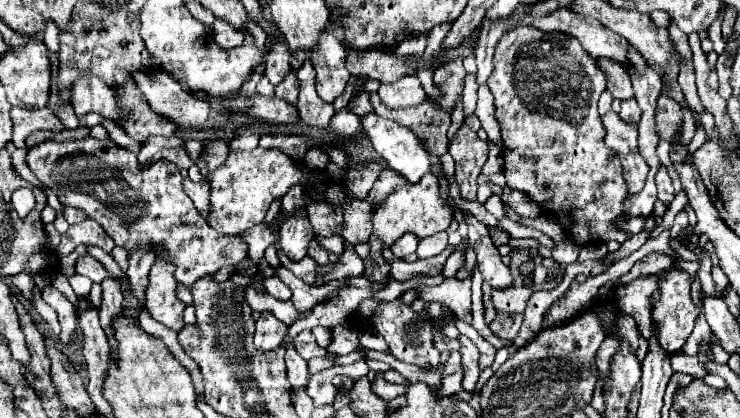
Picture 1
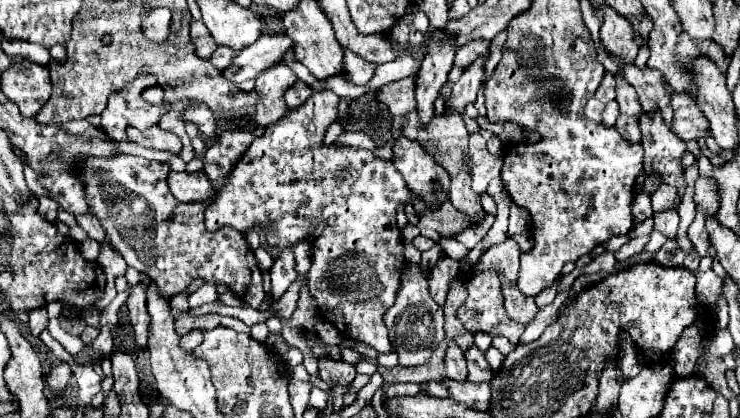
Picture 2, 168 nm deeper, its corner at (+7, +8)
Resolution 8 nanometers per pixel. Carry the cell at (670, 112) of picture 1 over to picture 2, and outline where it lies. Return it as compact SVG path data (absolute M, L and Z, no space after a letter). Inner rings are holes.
M690 94L672 96L672 108L674 108L672 132L678 134L682 140L696 140L710 134L708 120L700 110L698 102L692 100Z

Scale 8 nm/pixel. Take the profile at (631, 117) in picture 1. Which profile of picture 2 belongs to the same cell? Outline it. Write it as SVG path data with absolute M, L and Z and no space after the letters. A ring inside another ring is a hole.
M620 114L618 124L616 124L616 130L622 134L622 138L626 142L640 144L640 126L638 126L638 120L632 120L632 118Z

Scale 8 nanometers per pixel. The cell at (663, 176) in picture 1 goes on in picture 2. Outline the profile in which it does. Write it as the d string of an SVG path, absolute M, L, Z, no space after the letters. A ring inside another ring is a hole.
M662 184L662 188L658 188L656 194L652 196L652 206L654 206L656 212L674 208L676 206L676 188L672 188L668 184Z

